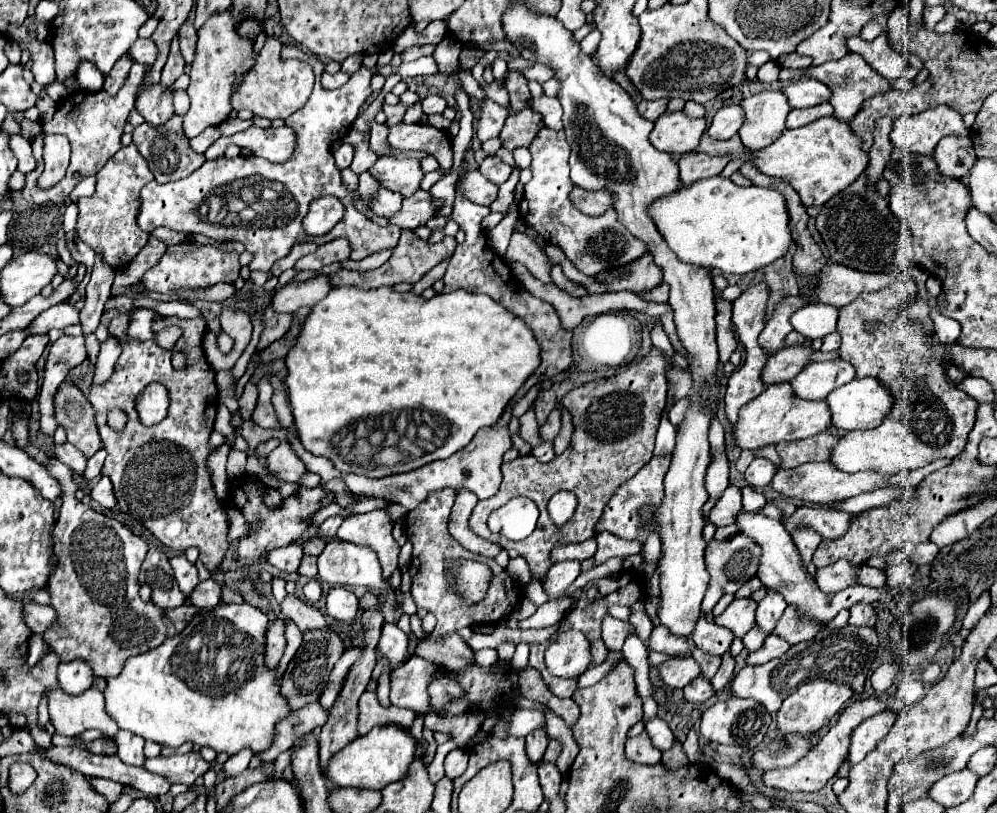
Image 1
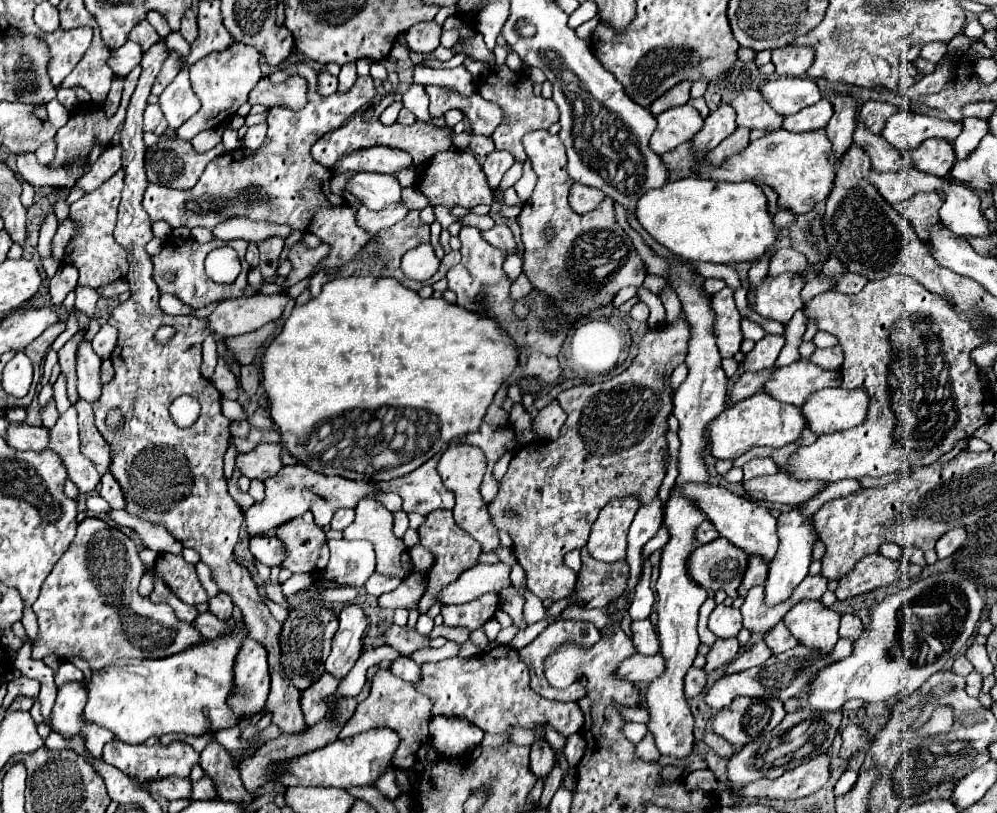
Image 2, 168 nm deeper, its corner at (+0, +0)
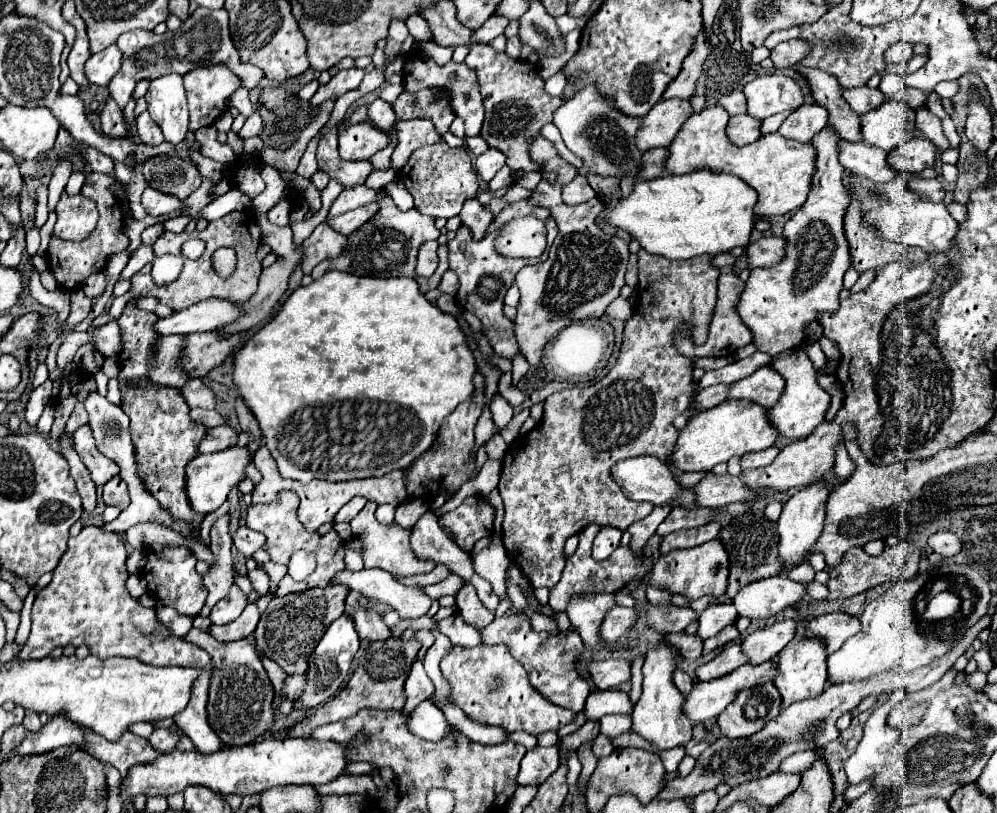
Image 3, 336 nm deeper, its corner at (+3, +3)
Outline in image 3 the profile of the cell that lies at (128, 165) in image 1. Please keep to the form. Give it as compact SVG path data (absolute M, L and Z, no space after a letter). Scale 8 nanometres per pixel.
M90 172L86 176L86 184L82 188L82 194L86 198L92 198L96 200L98 204L98 212L100 212L100 220L98 220L98 226L96 230L86 238L86 240L80 240L80 242L64 241L54 235L51 235L50 243L48 246L48 264L52 274L56 276L58 284L66 290L76 290L84 284L84 280L90 276L90 274L96 274L96 272L102 272L110 260L112 254L124 250L128 246L128 236L124 236L122 232L122 208L120 208L120 202L116 198L114 192L110 192L110 186L112 186L114 178L108 176L108 174L96 174L96 172Z

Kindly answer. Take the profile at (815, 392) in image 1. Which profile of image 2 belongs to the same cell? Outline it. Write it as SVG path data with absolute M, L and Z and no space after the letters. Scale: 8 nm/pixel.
M799 359L797 363L775 369L773 377L765 383L763 391L773 395L777 401L801 407L801 403L805 403L805 399L809 399L813 391L839 385L841 385L839 371L835 369L829 371L811 361Z

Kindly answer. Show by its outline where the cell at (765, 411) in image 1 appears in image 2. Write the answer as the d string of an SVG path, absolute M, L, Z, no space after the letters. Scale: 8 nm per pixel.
M761 391L755 393L753 397L735 403L731 409L723 411L719 419L711 423L709 427L711 453L717 459L735 459L753 447L783 447L787 443L797 441L805 431L805 427L807 421L801 415L799 407L781 403Z

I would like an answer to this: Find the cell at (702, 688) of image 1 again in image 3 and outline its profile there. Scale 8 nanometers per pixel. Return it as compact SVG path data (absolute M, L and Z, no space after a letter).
M674 670L672 680L674 680L674 686L676 686L682 694L688 694L690 688L692 688L692 684L694 684L692 678L690 678L686 672L682 672L682 670Z

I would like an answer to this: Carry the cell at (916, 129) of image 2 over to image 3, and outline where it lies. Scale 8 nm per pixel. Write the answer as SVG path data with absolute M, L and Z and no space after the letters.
M884 100L882 106L860 116L862 140L870 146L878 146L892 152L896 146L912 138L914 110L900 100Z

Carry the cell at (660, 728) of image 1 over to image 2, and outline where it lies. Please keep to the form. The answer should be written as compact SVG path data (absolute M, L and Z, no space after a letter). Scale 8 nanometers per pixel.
M623 707L621 715L625 715L625 721L639 721L639 723L649 723L649 711L645 707Z

